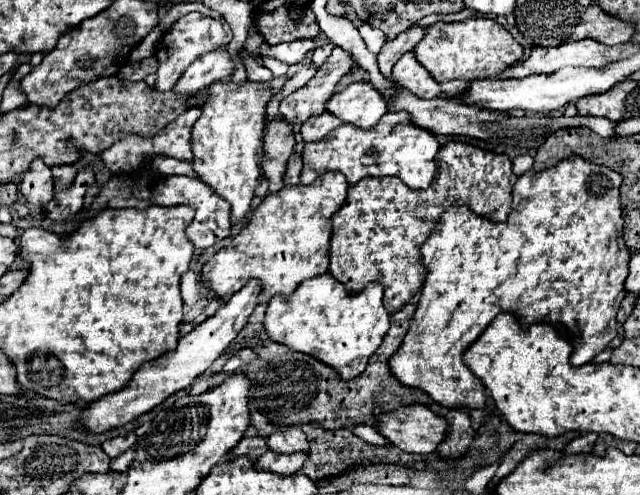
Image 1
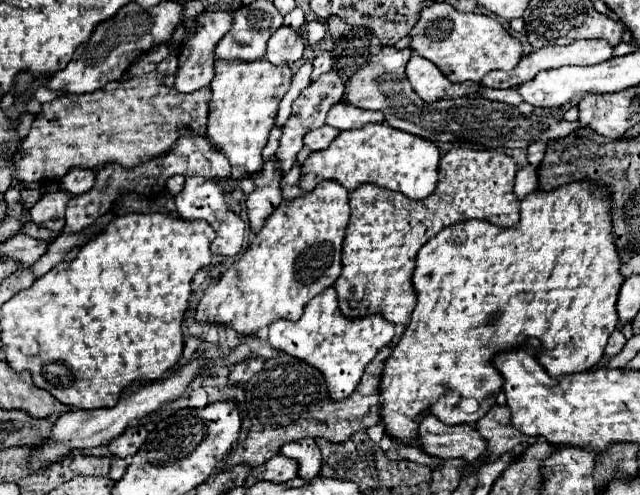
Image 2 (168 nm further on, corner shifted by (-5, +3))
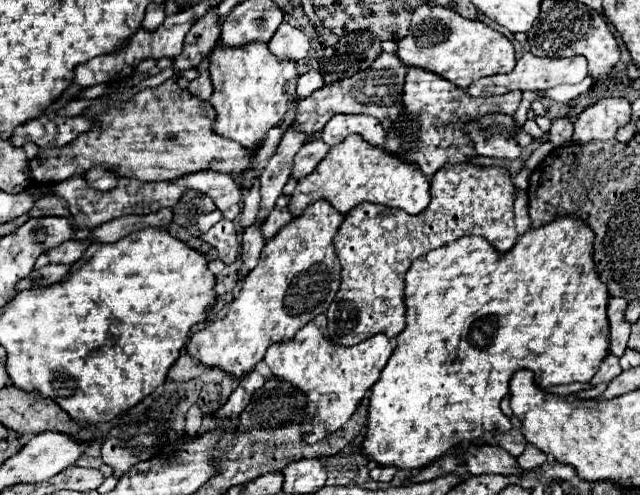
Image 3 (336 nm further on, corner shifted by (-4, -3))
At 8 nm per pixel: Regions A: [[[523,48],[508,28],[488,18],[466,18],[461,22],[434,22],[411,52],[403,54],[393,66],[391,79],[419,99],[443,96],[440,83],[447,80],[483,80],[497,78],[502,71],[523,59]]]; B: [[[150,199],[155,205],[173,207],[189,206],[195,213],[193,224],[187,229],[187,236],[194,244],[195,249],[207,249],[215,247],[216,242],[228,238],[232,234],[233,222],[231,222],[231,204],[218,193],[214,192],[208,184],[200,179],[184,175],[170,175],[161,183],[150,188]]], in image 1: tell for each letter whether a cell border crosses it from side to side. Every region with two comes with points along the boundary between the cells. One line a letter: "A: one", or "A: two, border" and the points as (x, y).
A: two, border (412, 51), (414, 58), (439, 83)
B: one

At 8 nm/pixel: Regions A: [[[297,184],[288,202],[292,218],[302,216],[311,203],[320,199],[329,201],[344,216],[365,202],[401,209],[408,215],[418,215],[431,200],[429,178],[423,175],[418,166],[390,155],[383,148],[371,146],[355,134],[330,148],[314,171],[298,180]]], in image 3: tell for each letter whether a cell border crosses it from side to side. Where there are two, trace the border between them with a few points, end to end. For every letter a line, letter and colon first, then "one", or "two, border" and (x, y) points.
A: one

